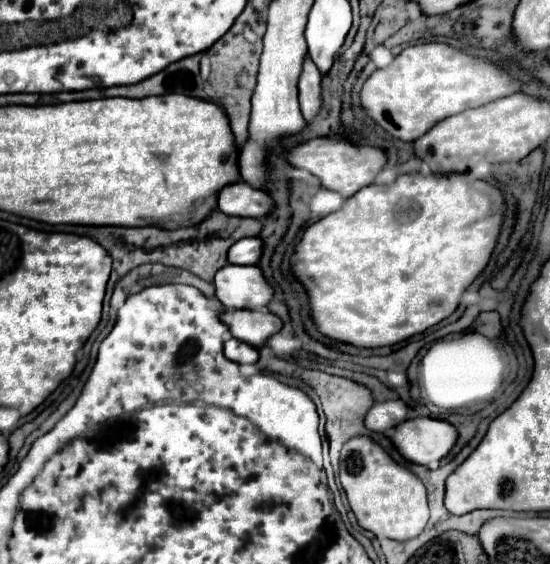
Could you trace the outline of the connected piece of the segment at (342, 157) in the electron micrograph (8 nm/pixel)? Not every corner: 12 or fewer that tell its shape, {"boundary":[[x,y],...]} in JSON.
{"boundary":[[326,137],[284,153],[344,199],[386,163],[380,149]]}

